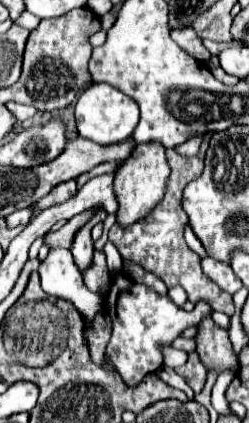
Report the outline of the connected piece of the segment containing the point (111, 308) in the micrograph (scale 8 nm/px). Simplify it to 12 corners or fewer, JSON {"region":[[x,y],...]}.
{"region":[[114,277],[104,301],[114,329],[106,357],[138,385],[172,343],[208,313],[176,307]]}

